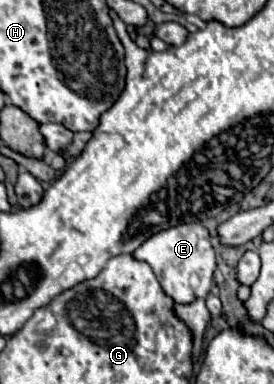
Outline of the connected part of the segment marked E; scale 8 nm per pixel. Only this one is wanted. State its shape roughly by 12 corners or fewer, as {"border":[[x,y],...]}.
{"border":[[180,224],[134,254],[178,304],[204,298],[216,270],[208,230]]}

